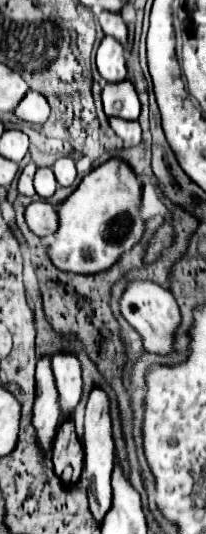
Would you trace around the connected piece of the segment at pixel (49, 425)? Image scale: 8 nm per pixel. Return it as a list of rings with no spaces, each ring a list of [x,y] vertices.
[[[51,356],[37,360],[37,398],[33,408],[33,426],[37,430],[37,442],[47,452],[59,426],[59,392],[55,392],[55,378],[51,374]]]

